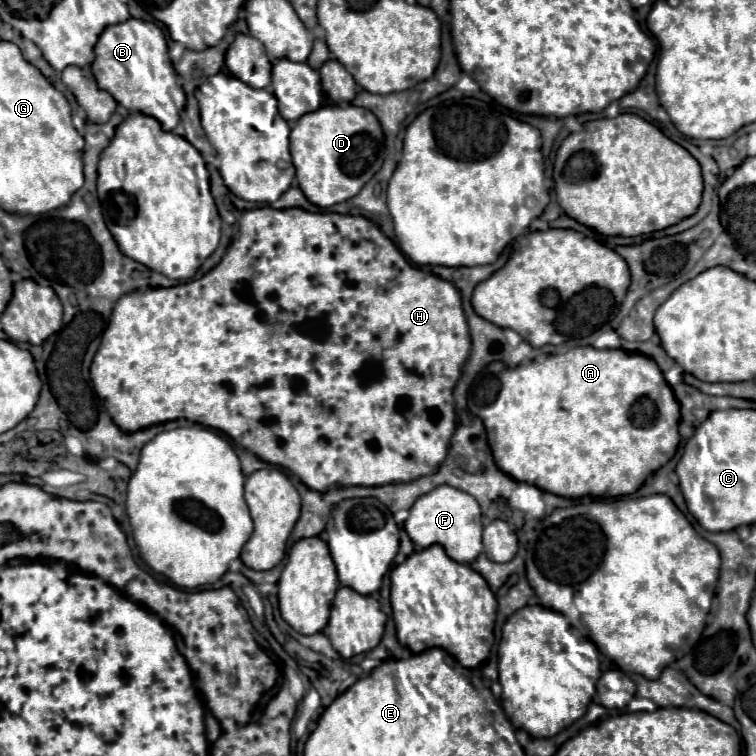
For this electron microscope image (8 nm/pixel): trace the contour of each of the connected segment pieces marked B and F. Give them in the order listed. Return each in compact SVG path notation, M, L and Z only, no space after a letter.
M130 17L124 23L110 25L100 35L94 51L96 61L92 63L92 73L100 89L112 93L112 97L130 111L156 117L164 131L172 131L180 123L186 97L168 57L164 33L156 23Z
M440 485L432 493L426 493L410 507L410 517L404 523L406 533L418 547L442 545L458 563L470 563L482 553L482 513L478 501L450 485Z

